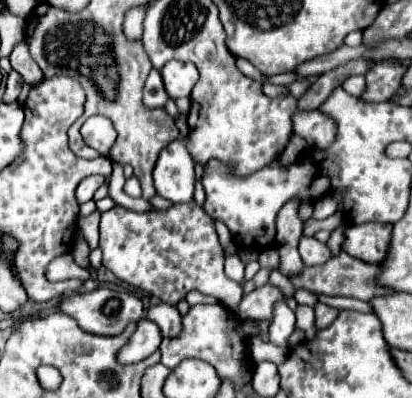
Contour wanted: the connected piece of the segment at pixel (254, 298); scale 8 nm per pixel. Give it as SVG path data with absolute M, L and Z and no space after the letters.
M271 284L261 286L243 296L239 306L235 308L235 314L239 320L253 320L253 322L269 320L269 316L273 314L271 308L279 298L281 298L279 288L275 288Z

